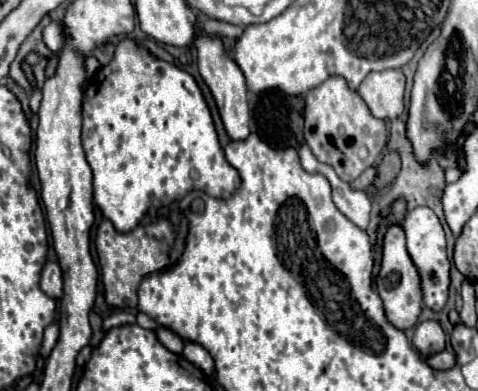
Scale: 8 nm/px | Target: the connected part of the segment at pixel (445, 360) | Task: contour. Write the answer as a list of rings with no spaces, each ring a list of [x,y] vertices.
[[[446,349],[440,351],[440,353],[436,353],[436,355],[428,355],[424,359],[434,369],[450,369],[450,367],[454,367],[454,353],[446,351]]]

